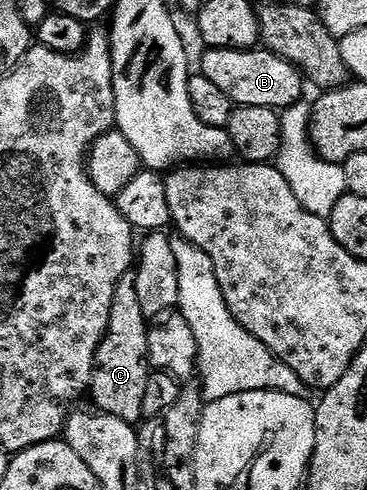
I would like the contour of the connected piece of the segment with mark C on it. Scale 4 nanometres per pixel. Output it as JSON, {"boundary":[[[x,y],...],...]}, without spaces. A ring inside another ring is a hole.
{"boundary":[[[129,273],[124,276],[114,295],[114,305],[110,309],[108,332],[106,332],[104,339],[100,342],[100,348],[96,354],[96,367],[92,370],[90,399],[96,402],[93,403],[95,410],[105,411],[107,415],[113,415],[133,425],[139,424],[139,419],[143,420],[145,418],[142,401],[146,398],[146,381],[150,374],[150,364],[148,361],[149,330],[150,321],[142,313],[142,304],[138,301],[135,274]]]}

